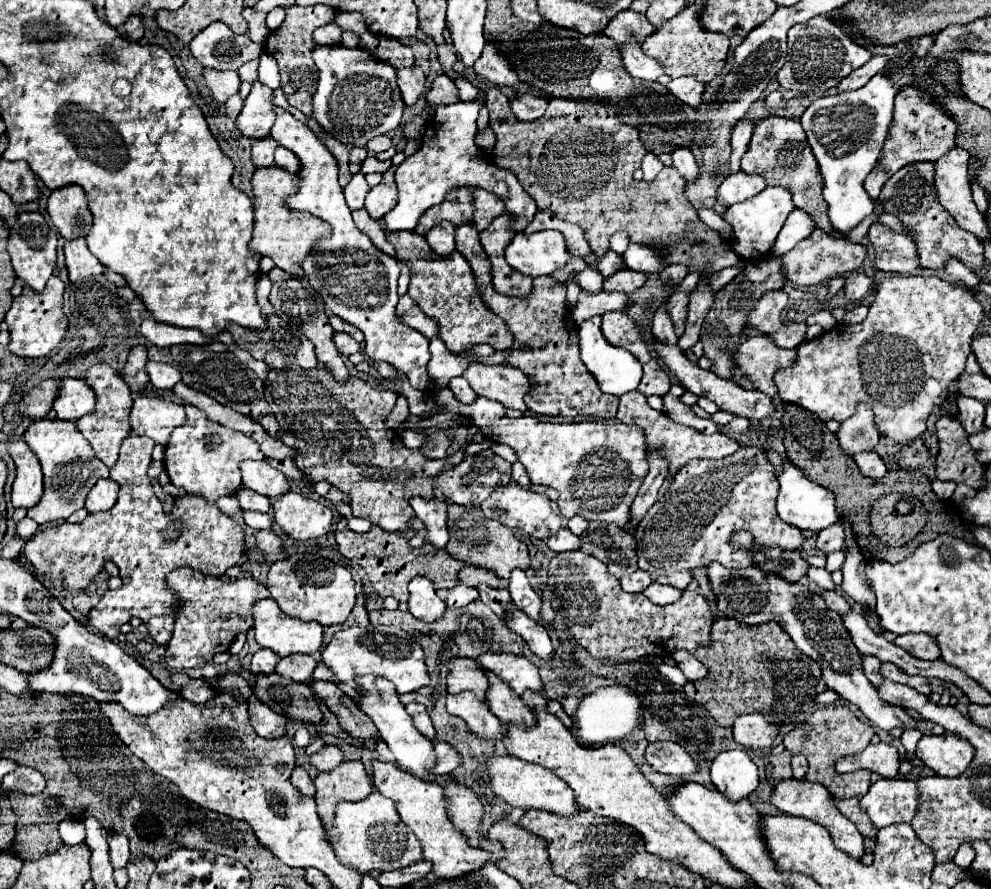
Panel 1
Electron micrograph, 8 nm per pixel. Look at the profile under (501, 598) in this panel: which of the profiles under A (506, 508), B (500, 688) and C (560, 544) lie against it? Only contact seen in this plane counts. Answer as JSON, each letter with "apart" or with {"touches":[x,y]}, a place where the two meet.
{"A":"apart","B":"apart","C":"apart"}

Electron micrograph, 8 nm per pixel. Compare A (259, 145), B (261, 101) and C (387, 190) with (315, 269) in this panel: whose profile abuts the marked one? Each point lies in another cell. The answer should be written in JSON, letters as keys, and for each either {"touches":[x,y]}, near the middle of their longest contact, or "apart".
{"A":{"touches":[274,139]},"B":{"touches":[274,120]},"C":{"touches":[365,197]}}

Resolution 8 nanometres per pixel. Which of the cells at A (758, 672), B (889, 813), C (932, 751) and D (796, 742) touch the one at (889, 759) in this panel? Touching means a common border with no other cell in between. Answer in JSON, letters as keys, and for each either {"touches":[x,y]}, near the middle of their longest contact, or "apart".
{"A":"apart","B":{"touches":[890,777]},"C":"apart","D":{"touches":[852,754]}}

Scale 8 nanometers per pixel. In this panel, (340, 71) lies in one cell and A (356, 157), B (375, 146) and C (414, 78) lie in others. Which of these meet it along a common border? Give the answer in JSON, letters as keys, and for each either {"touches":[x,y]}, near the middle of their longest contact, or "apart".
{"A":{"touches":[356,146]},"B":{"touches":[377,135]},"C":{"touches":[399,88]}}

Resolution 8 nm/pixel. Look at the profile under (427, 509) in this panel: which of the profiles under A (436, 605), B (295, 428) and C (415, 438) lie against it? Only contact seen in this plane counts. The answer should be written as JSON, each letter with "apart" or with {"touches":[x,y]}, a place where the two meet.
{"A":"apart","B":{"touches":[422,498]},"C":"apart"}

